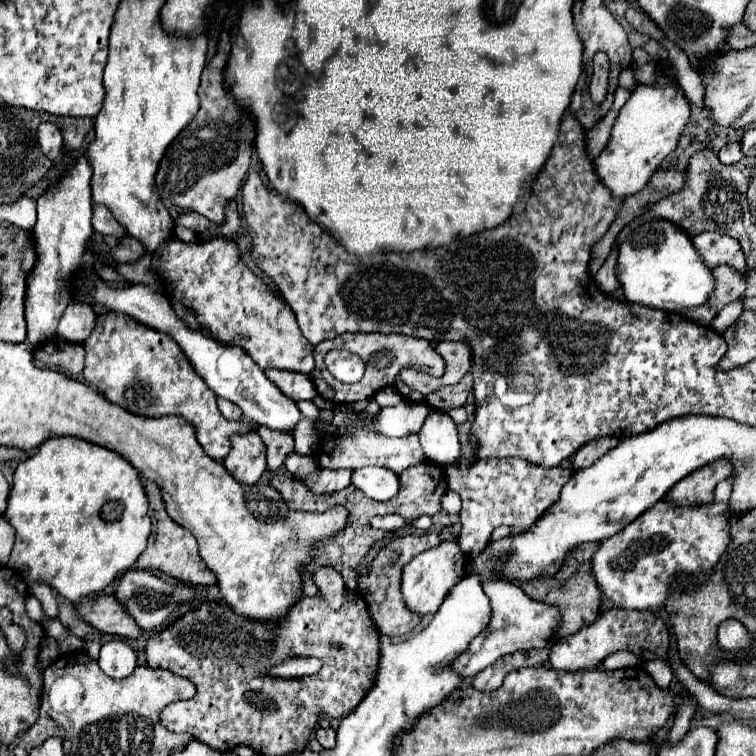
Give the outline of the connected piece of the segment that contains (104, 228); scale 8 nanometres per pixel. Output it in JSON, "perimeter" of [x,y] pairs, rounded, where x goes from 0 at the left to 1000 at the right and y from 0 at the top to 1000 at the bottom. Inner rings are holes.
{"perimeter":[[[139,271],[123,274],[123,300],[126,300],[126,306],[134,308],[134,311],[149,311],[149,313],[155,313],[155,316],[168,313],[165,300],[160,300],[160,298],[149,290],[149,282],[147,282]]]}

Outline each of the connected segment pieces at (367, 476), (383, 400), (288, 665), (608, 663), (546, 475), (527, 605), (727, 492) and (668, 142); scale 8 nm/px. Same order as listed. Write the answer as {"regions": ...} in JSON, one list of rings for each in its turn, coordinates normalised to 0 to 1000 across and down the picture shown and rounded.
{"regions":[[[[480,618],[467,623],[467,642],[478,647],[488,660],[515,663],[528,649],[528,628],[509,623],[509,618]]],[[[509,512],[504,515],[499,522],[496,522],[496,530],[504,536],[504,538],[515,538],[515,536],[525,536],[530,533],[530,522],[525,522],[525,515],[522,512]]],[[[388,869],[358,882],[356,893],[369,898],[396,898],[401,893],[417,893],[419,888],[425,888],[425,874],[419,869]]],[[[816,861],[816,864],[811,864],[811,866],[803,866],[795,880],[798,880],[803,888],[813,888],[813,885],[840,882],[843,877],[845,877],[845,872],[843,872],[837,864],[832,864],[832,861]]],[[[636,607],[620,620],[607,620],[604,615],[589,620],[594,647],[604,649],[612,660],[610,705],[604,710],[607,724],[618,734],[636,731],[647,708],[655,697],[671,694],[684,702],[700,700],[739,657],[742,644],[753,636],[755,620],[745,618],[710,618],[697,607]]],[[[649,769],[642,771],[642,784],[649,792],[649,803],[652,803],[652,819],[644,829],[644,835],[639,835],[631,845],[626,845],[626,851],[620,851],[618,861],[612,866],[604,869],[604,874],[599,877],[599,885],[607,888],[615,896],[631,893],[634,888],[639,888],[644,880],[649,880],[652,874],[663,872],[665,866],[689,861],[689,858],[721,858],[729,856],[729,848],[734,848],[739,843],[739,827],[742,827],[742,811],[734,800],[718,800],[713,795],[700,792],[687,774],[681,771],[663,771],[663,769]]],[[[970,634],[954,636],[946,647],[946,663],[959,663],[962,665],[964,657],[967,657],[967,649],[970,649]]],[[[880,83],[880,91],[869,91],[866,112],[843,112],[835,120],[832,134],[819,147],[808,184],[795,205],[784,213],[790,221],[792,237],[811,253],[811,258],[837,258],[848,253],[861,231],[872,224],[874,213],[888,205],[911,163],[911,131],[896,110],[896,94],[888,83]]]]}

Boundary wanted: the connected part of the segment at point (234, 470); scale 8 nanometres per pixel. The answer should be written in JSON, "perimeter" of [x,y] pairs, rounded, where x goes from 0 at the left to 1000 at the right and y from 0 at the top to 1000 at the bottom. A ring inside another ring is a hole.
{"perimeter":[[[337,570],[308,575],[306,591],[306,599],[295,610],[298,620],[324,642],[340,639],[353,620],[351,586],[345,583],[345,578]]]}

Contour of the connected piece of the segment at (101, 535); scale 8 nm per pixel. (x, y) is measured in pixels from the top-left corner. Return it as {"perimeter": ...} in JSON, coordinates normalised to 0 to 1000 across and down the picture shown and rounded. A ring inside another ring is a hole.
{"perimeter":[[[102,578],[62,581],[44,604],[22,615],[7,684],[22,705],[9,750],[20,753],[36,771],[57,766],[99,800],[110,790],[134,784],[165,758],[194,724],[200,705],[197,660],[184,626],[152,597]]]}

